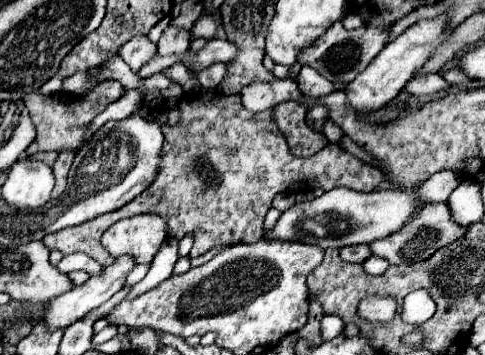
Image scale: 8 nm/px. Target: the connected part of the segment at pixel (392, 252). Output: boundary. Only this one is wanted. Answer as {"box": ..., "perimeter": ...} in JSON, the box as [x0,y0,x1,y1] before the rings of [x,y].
{"box":[370,204,466,264],"perimeter":[[[424,204],[418,212],[412,214],[412,218],[406,222],[406,226],[402,226],[398,232],[374,240],[370,242],[370,250],[372,254],[388,260],[388,264],[414,264],[418,260],[426,260],[426,256],[432,256],[438,248],[458,240],[458,236],[462,236],[462,232],[466,232],[464,226],[458,226],[452,218],[450,218],[450,210],[446,204]]]}

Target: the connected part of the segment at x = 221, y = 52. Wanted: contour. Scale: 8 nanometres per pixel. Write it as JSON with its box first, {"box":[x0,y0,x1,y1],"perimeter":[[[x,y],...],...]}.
{"box":[182,38,238,72],"perimeter":[[[212,38],[208,40],[208,44],[196,54],[196,56],[188,56],[184,54],[182,58],[190,58],[194,64],[194,72],[202,70],[214,62],[232,62],[238,56],[238,46],[232,44],[230,40],[220,40],[220,38]]]}

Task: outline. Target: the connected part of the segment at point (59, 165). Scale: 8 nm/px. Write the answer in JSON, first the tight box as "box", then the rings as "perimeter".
{"box":[51,150,74,199],"perimeter":[[[64,150],[64,152],[58,152],[58,158],[52,164],[52,172],[54,172],[55,178],[55,186],[51,194],[52,199],[60,198],[64,193],[68,170],[72,166],[72,158],[74,158],[74,152],[72,150]]]}

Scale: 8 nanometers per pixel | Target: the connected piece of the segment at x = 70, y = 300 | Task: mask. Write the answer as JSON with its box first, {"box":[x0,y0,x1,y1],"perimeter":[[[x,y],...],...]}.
{"box":[44,254,136,330],"perimeter":[[[122,254],[118,256],[112,264],[104,266],[104,270],[96,276],[90,276],[88,282],[84,282],[82,286],[76,286],[72,288],[70,292],[58,296],[58,300],[52,300],[48,306],[46,306],[46,312],[44,312],[44,324],[50,328],[50,330],[56,330],[56,328],[66,328],[70,324],[74,324],[76,320],[80,320],[82,316],[86,316],[90,310],[102,306],[106,300],[110,300],[126,282],[126,276],[128,272],[136,266],[136,260],[128,254]]]}

